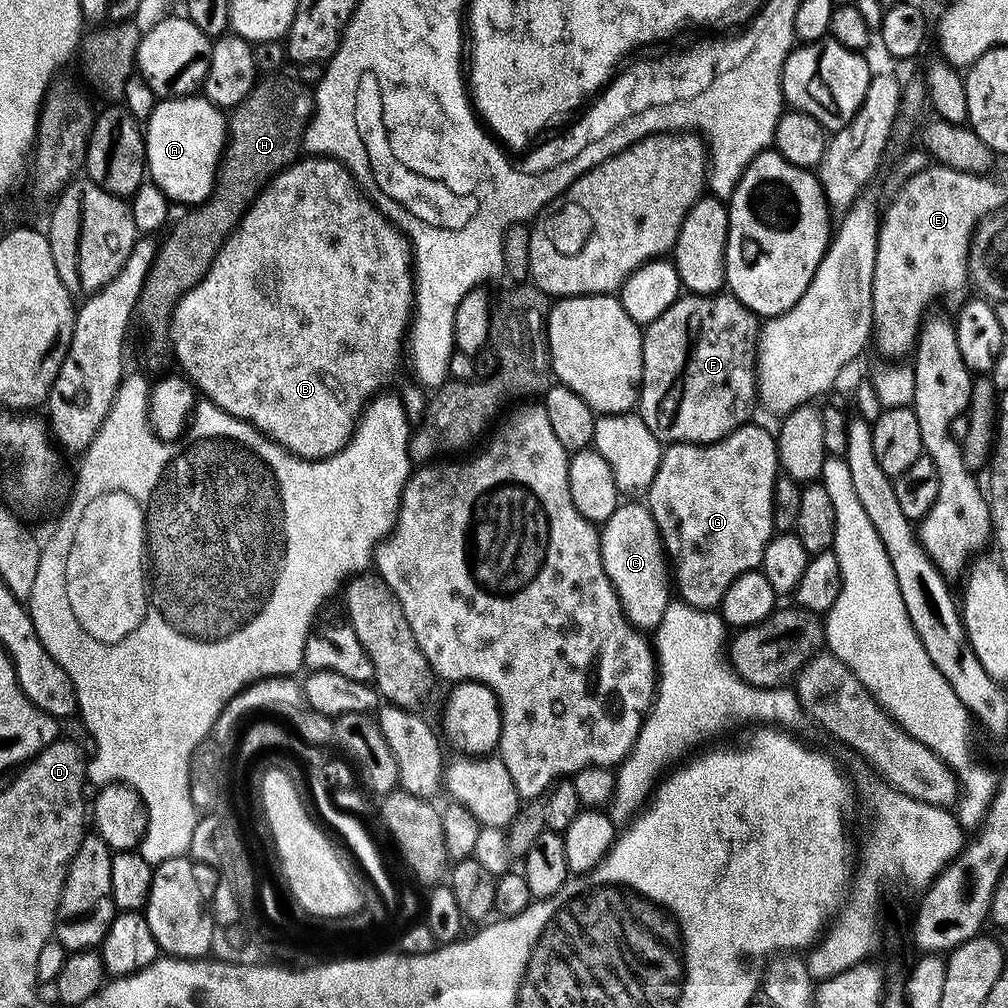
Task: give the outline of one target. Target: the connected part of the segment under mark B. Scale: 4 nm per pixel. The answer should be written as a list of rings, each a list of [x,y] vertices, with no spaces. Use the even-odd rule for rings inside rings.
[[[309,155],[307,158],[297,159],[282,169],[276,176],[273,176],[266,185],[257,194],[256,200],[245,210],[240,223],[232,231],[232,235],[223,244],[209,268],[209,272],[193,289],[184,295],[174,306],[171,320],[169,322],[169,338],[171,340],[171,355],[175,363],[180,363],[184,370],[183,375],[190,381],[192,387],[203,399],[217,404],[226,414],[234,414],[234,418],[245,420],[253,424],[260,432],[268,436],[268,439],[280,444],[287,452],[292,452],[295,456],[301,456],[303,460],[324,460],[327,456],[332,456],[335,452],[341,452],[348,444],[348,439],[352,436],[352,431],[356,429],[356,421],[360,419],[360,413],[364,410],[364,405],[381,391],[380,388],[396,372],[396,367],[402,360],[402,349],[406,344],[406,333],[409,323],[412,319],[412,309],[414,307],[414,297],[416,294],[416,277],[413,276],[413,257],[412,247],[404,233],[390,223],[387,218],[377,210],[375,204],[364,195],[361,187],[357,184],[355,177],[337,160],[329,159],[327,156]]]

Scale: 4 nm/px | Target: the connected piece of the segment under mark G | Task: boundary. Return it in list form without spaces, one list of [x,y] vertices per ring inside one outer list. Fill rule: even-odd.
[[[756,422],[744,424],[738,430],[734,430],[728,436],[723,436],[720,440],[715,440],[712,444],[669,444],[663,449],[658,474],[654,474],[654,482],[650,482],[650,490],[646,493],[646,503],[660,531],[660,541],[664,544],[666,559],[670,565],[671,575],[674,577],[674,588],[675,591],[676,588],[680,591],[677,592],[679,599],[690,606],[713,610],[719,609],[730,582],[734,582],[734,578],[744,572],[751,572],[761,567],[763,552],[774,535],[772,502],[776,479],[780,471],[779,455],[776,452],[776,437],[772,432],[768,433],[766,429],[759,428]]]

